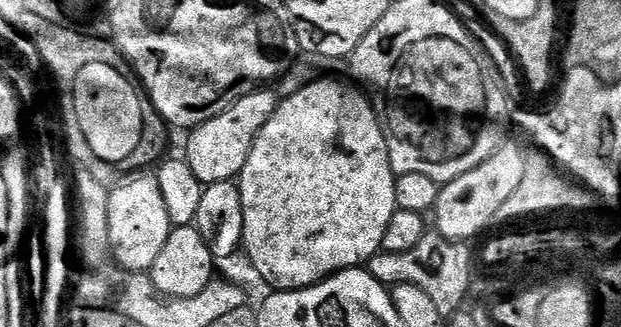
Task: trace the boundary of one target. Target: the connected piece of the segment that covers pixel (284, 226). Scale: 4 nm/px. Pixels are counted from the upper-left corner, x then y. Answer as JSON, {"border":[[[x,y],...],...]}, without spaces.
{"border":[[[334,78],[322,79],[326,80],[311,79],[310,83],[296,90],[296,94],[279,99],[278,108],[272,114],[272,118],[264,122],[264,130],[260,130],[256,142],[252,142],[248,162],[244,162],[244,170],[236,180],[244,206],[244,234],[242,235],[244,253],[269,284],[282,290],[308,288],[311,284],[319,284],[327,276],[333,276],[335,272],[365,265],[371,258],[378,255],[384,240],[384,230],[388,228],[388,222],[392,220],[392,214],[396,211],[396,186],[394,185],[396,173],[390,165],[382,123],[374,113],[374,105],[357,87],[349,88],[338,80],[330,80]]]}

